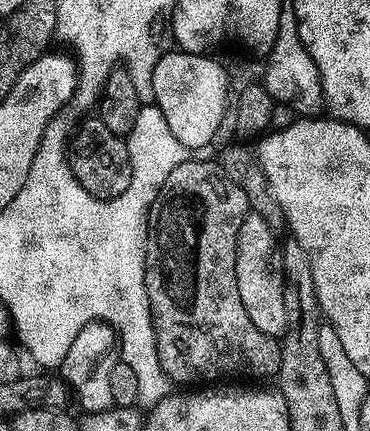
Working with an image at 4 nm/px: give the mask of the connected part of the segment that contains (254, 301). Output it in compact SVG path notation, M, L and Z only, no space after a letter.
M248 212L245 220L241 220L241 232L237 232L237 292L241 292L241 304L245 304L245 312L249 312L249 320L253 320L253 325L261 328L261 332L269 337L278 339L282 339L287 330L280 249L281 242L276 231L271 230L269 224L261 220L261 216Z

